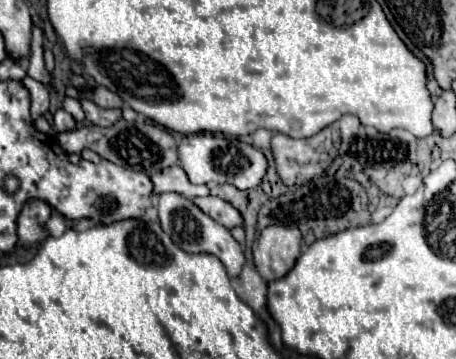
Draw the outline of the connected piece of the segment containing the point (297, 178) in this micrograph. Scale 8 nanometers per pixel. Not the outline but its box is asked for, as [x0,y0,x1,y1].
[271,122,339,186]

